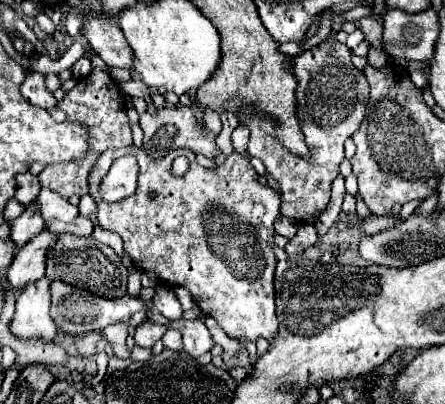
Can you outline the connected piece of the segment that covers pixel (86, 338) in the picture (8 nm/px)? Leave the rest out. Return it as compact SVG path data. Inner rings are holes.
M88 332L80 338L76 338L76 348L78 348L80 356L86 356L86 358L96 356L96 344L98 344L100 338L102 338L100 332Z

